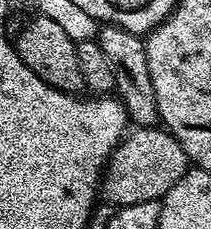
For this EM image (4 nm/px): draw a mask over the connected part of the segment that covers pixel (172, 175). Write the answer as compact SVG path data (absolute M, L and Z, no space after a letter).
M140 126L129 131L110 155L100 182L100 194L115 207L159 201L189 168L189 156L174 136L158 126Z

